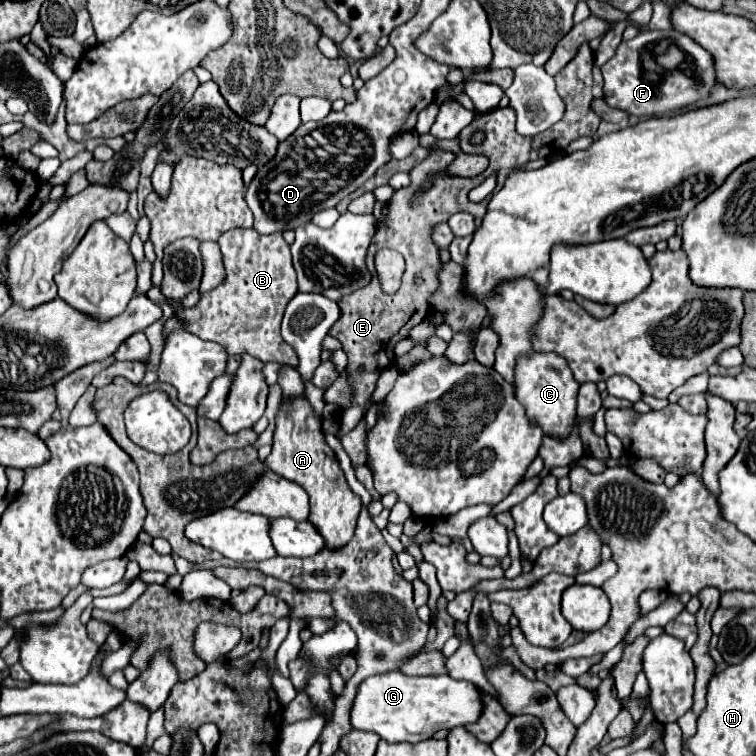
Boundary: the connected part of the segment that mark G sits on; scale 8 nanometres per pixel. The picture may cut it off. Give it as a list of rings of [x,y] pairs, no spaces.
[[[389,671],[361,681],[351,705],[351,727],[373,731],[389,743],[419,743],[439,729],[477,721],[481,707],[481,693],[469,681],[457,681],[449,675],[411,677],[401,671]]]

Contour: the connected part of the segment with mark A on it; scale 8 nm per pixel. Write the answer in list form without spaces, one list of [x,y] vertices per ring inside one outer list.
[[[299,395],[281,401],[275,423],[277,427],[273,437],[273,451],[265,459],[267,467],[293,483],[299,483],[307,491],[311,499],[309,521],[321,531],[327,547],[341,547],[341,543],[347,543],[353,537],[361,499],[351,491],[337,455],[325,441],[321,417],[315,415],[309,399]]]

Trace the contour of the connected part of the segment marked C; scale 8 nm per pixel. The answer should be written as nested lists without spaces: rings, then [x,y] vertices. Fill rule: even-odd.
[[[525,353],[517,357],[515,365],[515,395],[525,407],[529,419],[533,419],[547,435],[563,437],[571,431],[577,409],[579,383],[573,379],[569,365],[557,353]]]

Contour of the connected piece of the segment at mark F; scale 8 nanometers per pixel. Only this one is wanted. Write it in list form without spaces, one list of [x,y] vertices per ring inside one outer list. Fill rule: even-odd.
[[[675,29],[643,31],[629,41],[621,41],[615,55],[601,67],[601,71],[603,71],[605,103],[635,117],[655,117],[655,115],[673,113],[699,99],[707,99],[711,87],[717,85],[713,55],[707,49],[703,49],[699,43],[695,43],[689,35],[679,33]],[[661,39],[671,39],[685,53],[683,63],[671,71],[667,69],[663,71],[663,67],[657,61],[653,61],[651,55],[647,57],[647,45]]]

